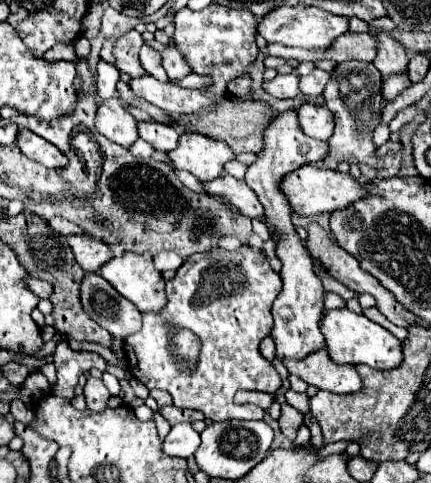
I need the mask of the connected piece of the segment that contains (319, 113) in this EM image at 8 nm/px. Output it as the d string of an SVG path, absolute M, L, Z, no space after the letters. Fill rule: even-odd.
M302 104L298 110L298 122L304 134L318 140L328 140L334 130L334 118L332 112L326 106L314 106L314 104Z

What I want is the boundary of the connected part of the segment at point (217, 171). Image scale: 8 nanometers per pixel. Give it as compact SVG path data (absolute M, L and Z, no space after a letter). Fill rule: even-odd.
M182 132L176 150L168 152L174 170L188 170L198 180L208 182L222 174L224 162L234 158L228 144L194 132Z

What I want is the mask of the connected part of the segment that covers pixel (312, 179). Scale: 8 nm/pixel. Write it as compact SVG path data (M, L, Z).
M314 164L294 170L292 174L288 174L288 178L284 178L284 182L280 182L280 186L284 186L284 194L288 194L288 204L292 206L292 212L300 216L316 216L322 212L342 210L350 206L352 202L356 202L358 198L364 198L366 188L368 188L366 184L356 182L350 174L342 174L336 170L324 170Z

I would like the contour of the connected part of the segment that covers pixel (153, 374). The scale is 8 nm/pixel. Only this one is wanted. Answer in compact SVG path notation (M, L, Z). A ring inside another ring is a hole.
M240 246L234 252L224 252L222 248L210 250L208 254L192 254L184 260L178 268L176 276L166 282L168 304L160 314L142 314L142 330L132 334L124 340L126 344L126 366L128 372L140 380L148 390L160 388L166 390L178 408L192 408L204 412L206 418L214 422L228 422L228 420L262 420L264 412L258 412L256 406L234 404L234 394L238 390L260 390L274 394L276 388L276 368L266 362L258 350L262 338L270 334L273 327L271 314L272 302L280 294L282 278L276 274L270 264L266 262L260 248ZM178 328L192 330L202 340L202 354L196 370L189 370L183 362L174 357L170 351L170 332Z

